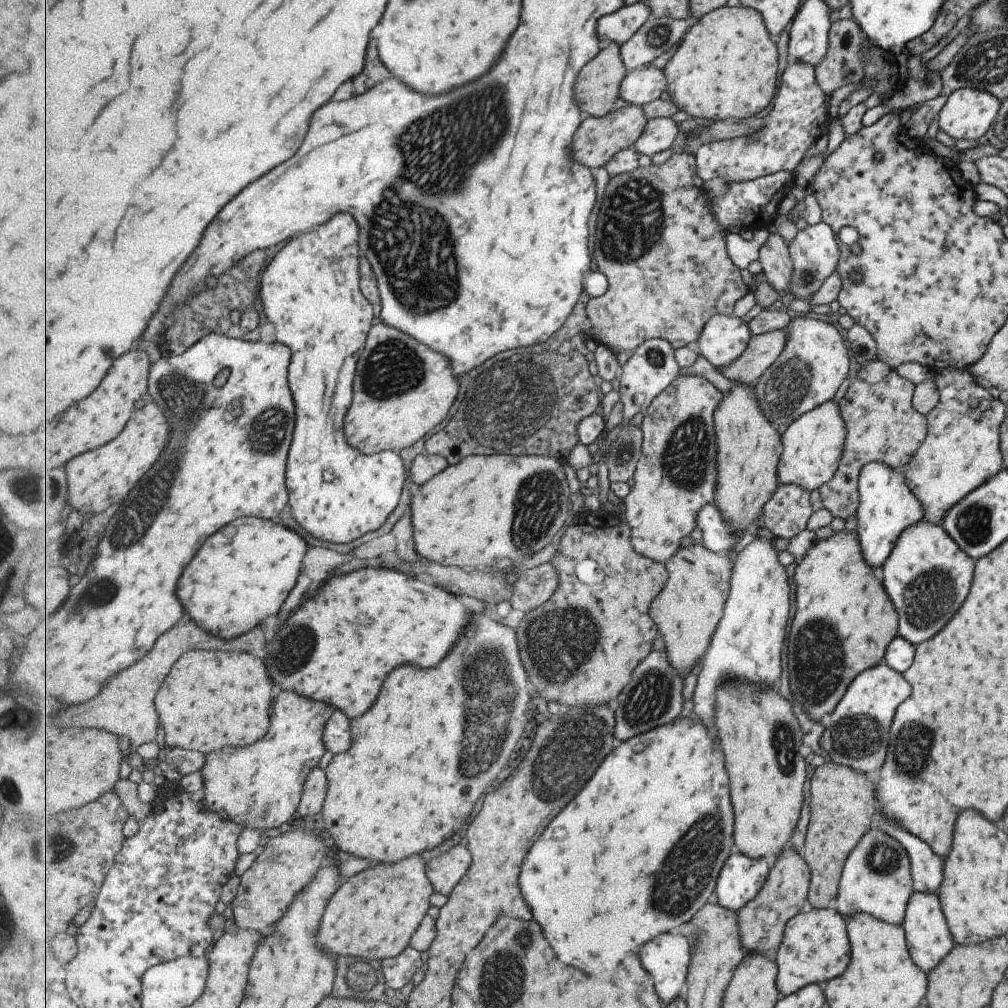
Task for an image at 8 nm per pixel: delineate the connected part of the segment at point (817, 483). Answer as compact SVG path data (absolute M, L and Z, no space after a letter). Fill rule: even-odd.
M826 402L803 414L782 434L783 454L779 463L780 484L797 484L813 492L831 480L842 458L847 428L840 414L838 402Z

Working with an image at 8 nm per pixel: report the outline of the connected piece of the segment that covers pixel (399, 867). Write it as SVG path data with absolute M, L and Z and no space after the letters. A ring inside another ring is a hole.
M411 856L403 862L380 863L345 879L340 885L335 898L331 897L326 913L319 926L319 948L333 952L338 957L365 958L365 960L385 961L386 958L399 956L409 945L415 932L429 908L431 896L436 892L430 878L427 878L427 859L423 856Z

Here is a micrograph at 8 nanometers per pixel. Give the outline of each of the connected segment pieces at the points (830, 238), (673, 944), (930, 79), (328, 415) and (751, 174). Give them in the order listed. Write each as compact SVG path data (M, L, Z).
M822 220L817 224L807 224L797 231L796 236L789 242L791 260L793 260L793 282L791 282L790 298L808 299L819 290L827 276L836 271L838 263L838 240L836 229L827 226Z
M682 931L675 934L663 934L663 938L655 938L655 942L649 942L641 950L643 966L655 974L655 986L659 990L659 996L663 998L663 1006L677 1000L686 987L691 964L691 941Z
M907 55L908 85L892 94L885 104L867 109L862 116L861 126L866 127L887 113L900 113L913 105L921 105L925 100L935 98L941 92L940 72L927 70L925 63L918 55Z
M339 214L329 222L290 239L289 244L267 265L260 290L263 312L274 325L276 340L289 346L295 354L295 362L291 364L291 390L295 390L299 422L286 470L291 514L313 538L329 544L349 543L381 528L397 508L407 480L407 468L399 452L385 451L367 456L349 444L343 426L355 394L353 382L359 356L365 350L371 328L379 322L375 306L367 300L361 288L361 256L363 250L359 250L359 226L355 218L351 214Z
M793 62L787 66L775 106L760 118L763 122L759 130L746 138L719 140L699 146L693 153L697 176L703 182L723 178L728 185L765 178L778 172L793 172L801 164L805 150L829 130L829 116L825 108L827 95L817 86L813 70L811 64L803 62Z

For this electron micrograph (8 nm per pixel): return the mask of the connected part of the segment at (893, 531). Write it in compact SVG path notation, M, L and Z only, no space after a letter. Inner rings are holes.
M869 462L861 468L857 483L859 504L855 509L857 525L854 530L867 566L877 571L891 552L899 534L923 518L923 506L919 504L919 498L915 498L915 494L907 488L903 472L893 469L885 466L885 462Z

